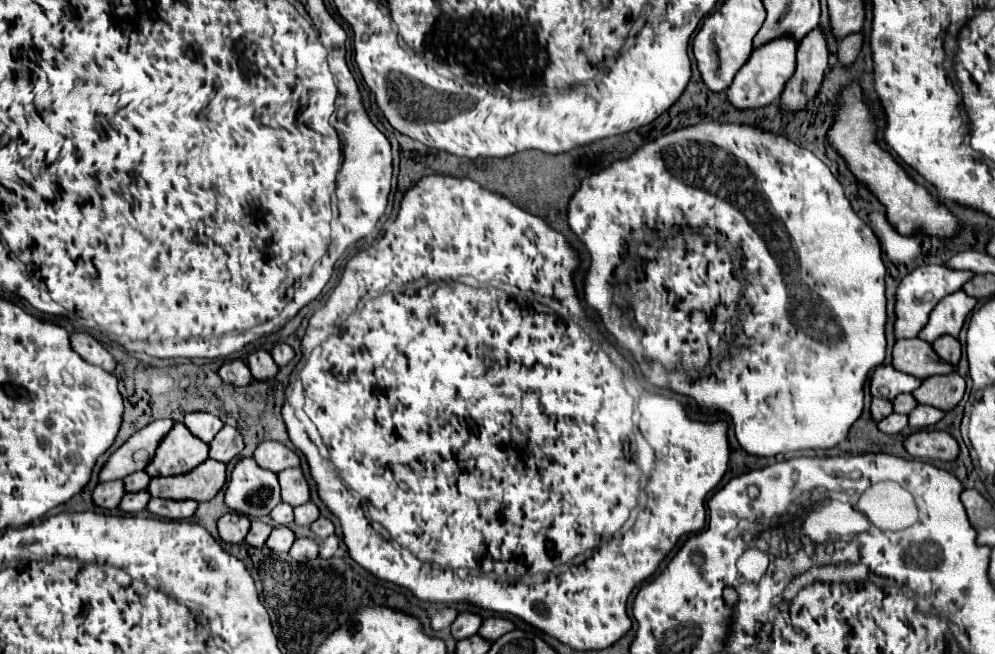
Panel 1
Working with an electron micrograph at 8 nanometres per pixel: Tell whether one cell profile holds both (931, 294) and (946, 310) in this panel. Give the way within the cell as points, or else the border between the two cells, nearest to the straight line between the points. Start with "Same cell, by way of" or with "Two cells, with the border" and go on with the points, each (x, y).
Two cells, with the border (918, 337), (924, 331), (926, 324), (928, 324), (930, 314), (936, 307), (936, 304), (941, 302), (948, 294), (953, 294), (963, 289)

